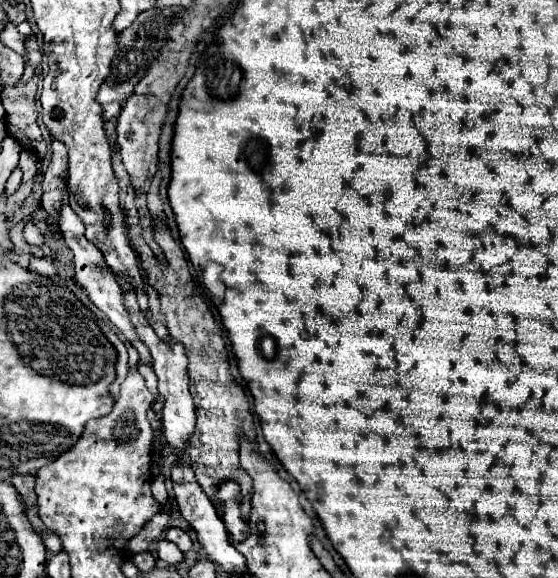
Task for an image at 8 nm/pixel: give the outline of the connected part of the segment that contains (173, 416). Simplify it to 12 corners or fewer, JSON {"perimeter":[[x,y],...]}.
{"perimeter":[[120,284],[130,322],[154,356],[166,444],[184,452],[196,414],[182,344],[154,334]]}

